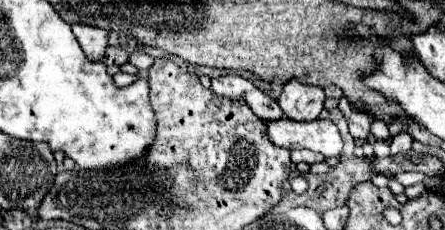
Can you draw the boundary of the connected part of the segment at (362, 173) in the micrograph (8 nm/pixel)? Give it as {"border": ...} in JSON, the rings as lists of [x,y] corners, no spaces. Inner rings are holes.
{"border":[[[334,108],[334,110],[324,110],[324,112],[320,114],[320,118],[332,120],[332,122],[338,126],[340,134],[342,134],[344,150],[342,150],[342,154],[340,154],[340,162],[338,162],[334,168],[330,168],[330,172],[326,172],[326,174],[310,174],[310,172],[306,172],[305,174],[295,170],[293,177],[303,176],[306,178],[306,180],[308,180],[308,190],[306,190],[304,194],[294,194],[294,190],[290,188],[290,182],[286,180],[286,182],[284,182],[284,196],[282,196],[282,202],[274,208],[274,212],[286,212],[286,210],[296,208],[296,206],[308,206],[308,208],[314,208],[316,212],[322,214],[324,210],[342,206],[342,204],[348,200],[348,194],[354,190],[356,184],[368,182],[368,180],[372,180],[372,176],[376,174],[372,160],[368,160],[368,158],[356,158],[356,156],[354,156],[354,140],[352,140],[352,136],[348,134],[348,126],[346,126],[346,120],[344,120],[342,112],[340,112],[338,108]]]}

